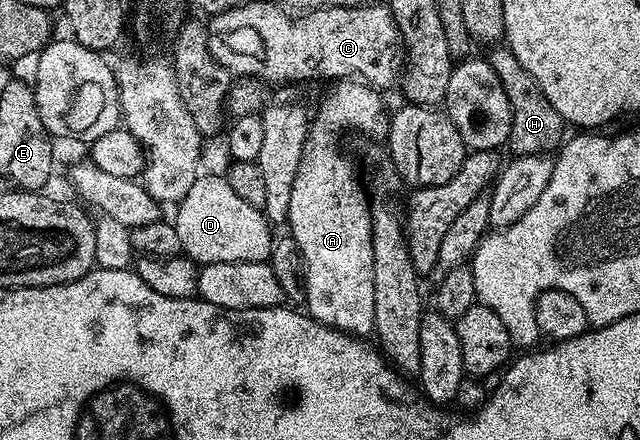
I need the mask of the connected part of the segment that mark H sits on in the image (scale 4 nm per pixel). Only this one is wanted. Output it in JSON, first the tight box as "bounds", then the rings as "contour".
{"bounds":[487,46,567,156],"contour":[[[497,46],[488,53],[487,59],[490,66],[499,74],[499,82],[503,82],[503,90],[507,90],[507,102],[511,102],[511,134],[507,141],[507,148],[513,156],[544,156],[553,154],[562,147],[567,136],[567,125],[565,119],[547,102],[543,90],[523,70],[519,58],[507,46]]]}

